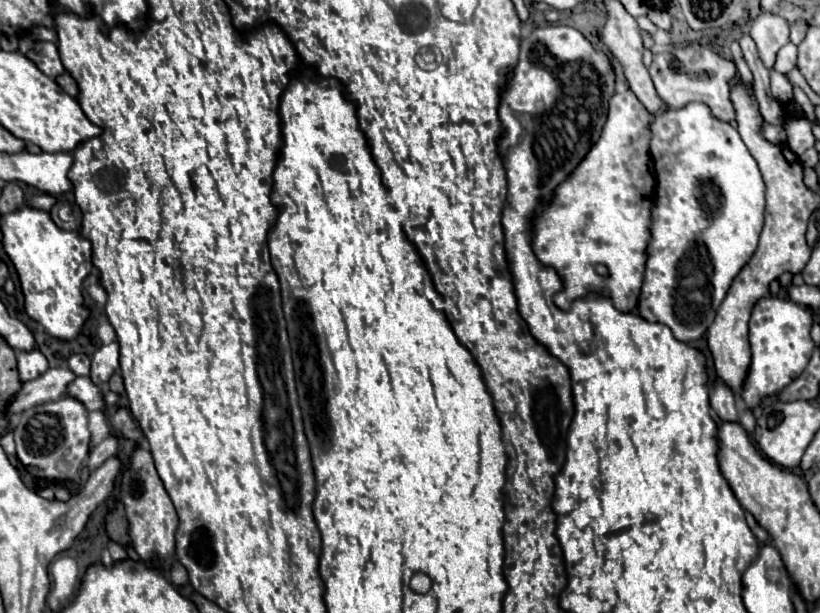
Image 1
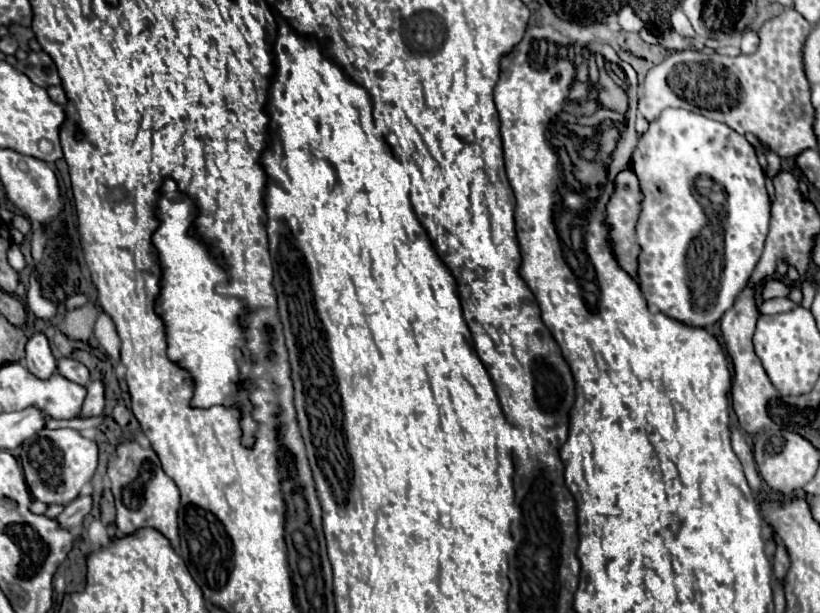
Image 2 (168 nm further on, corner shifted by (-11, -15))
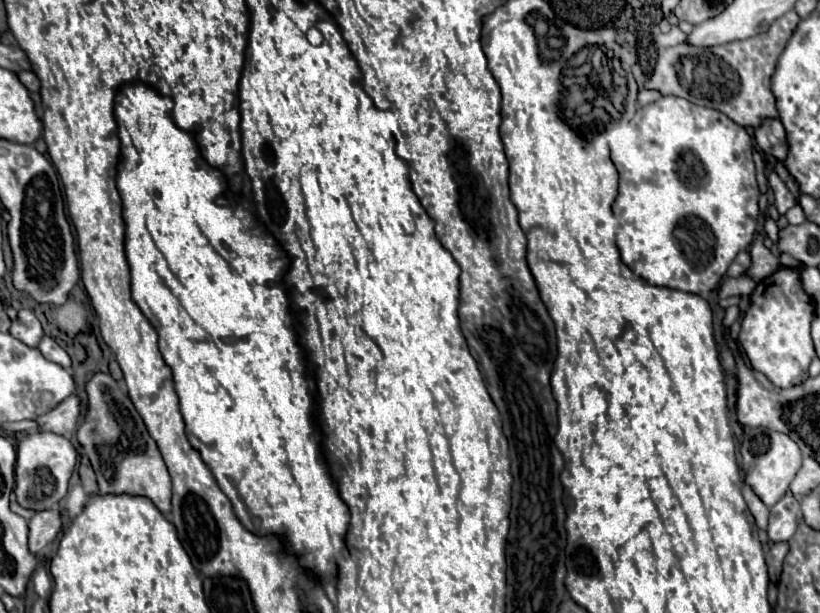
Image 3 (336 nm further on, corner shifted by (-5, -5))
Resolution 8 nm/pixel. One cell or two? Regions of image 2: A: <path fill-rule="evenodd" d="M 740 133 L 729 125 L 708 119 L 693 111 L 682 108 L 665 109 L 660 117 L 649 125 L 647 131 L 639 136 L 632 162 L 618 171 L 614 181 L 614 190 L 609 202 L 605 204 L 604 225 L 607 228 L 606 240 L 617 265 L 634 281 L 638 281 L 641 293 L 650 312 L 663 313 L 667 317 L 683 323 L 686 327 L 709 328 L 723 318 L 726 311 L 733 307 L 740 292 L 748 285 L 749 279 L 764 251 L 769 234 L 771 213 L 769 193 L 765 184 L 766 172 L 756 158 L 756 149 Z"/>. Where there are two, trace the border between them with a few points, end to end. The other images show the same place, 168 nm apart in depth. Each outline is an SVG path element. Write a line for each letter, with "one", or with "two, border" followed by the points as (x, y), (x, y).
A: two, border (631, 163), (643, 196), (636, 223), (636, 240), (640, 247), (637, 256), (638, 280)

